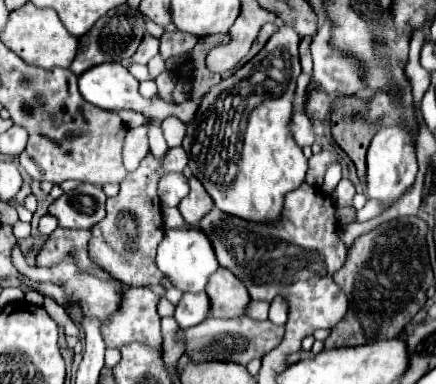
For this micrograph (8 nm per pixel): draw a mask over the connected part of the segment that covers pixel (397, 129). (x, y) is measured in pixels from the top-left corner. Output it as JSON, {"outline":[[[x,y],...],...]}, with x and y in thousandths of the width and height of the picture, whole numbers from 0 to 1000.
{"outline":[[[885,328],[881,339],[862,344],[844,385],[844,448],[839,448],[844,516],[867,516],[881,526],[913,521],[927,505],[927,495],[950,474],[959,448],[959,422],[945,359],[950,359],[945,344],[927,328]]]}

